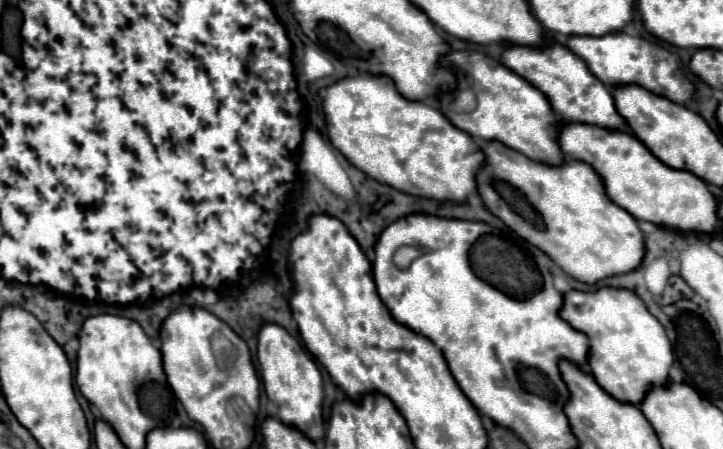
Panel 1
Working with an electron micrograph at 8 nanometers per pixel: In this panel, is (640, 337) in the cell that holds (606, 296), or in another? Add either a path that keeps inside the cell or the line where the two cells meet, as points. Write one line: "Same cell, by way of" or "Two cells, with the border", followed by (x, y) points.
Same cell, by way of (639, 327)

